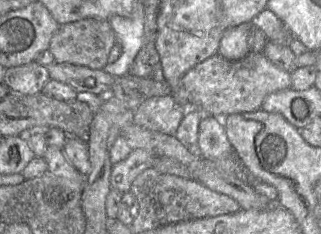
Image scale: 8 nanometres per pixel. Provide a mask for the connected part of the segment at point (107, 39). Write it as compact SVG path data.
M86 18L60 25L54 33L48 50L56 63L69 63L90 69L103 69L108 64L111 49L116 44L116 36L109 20Z

